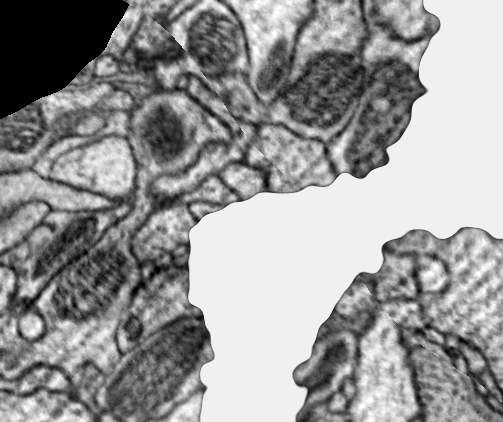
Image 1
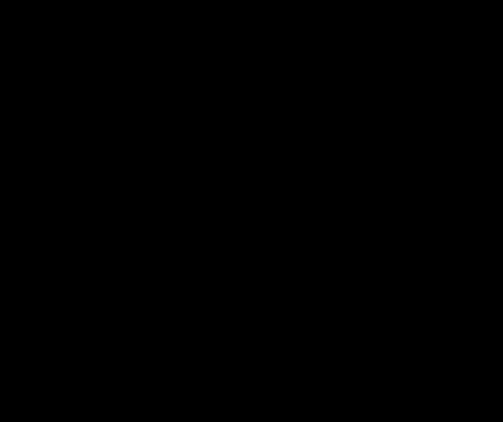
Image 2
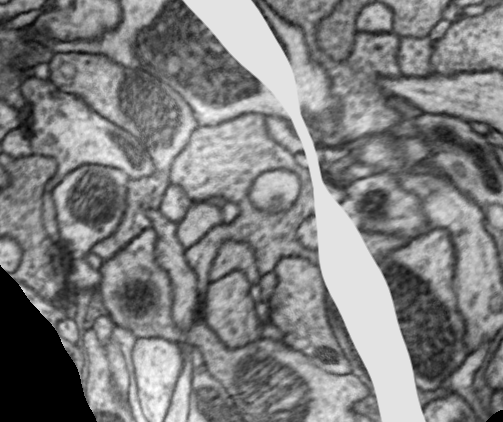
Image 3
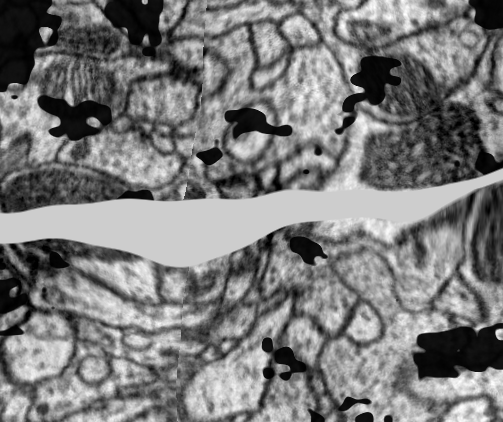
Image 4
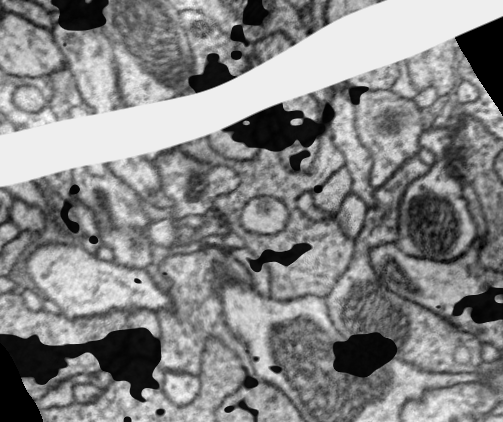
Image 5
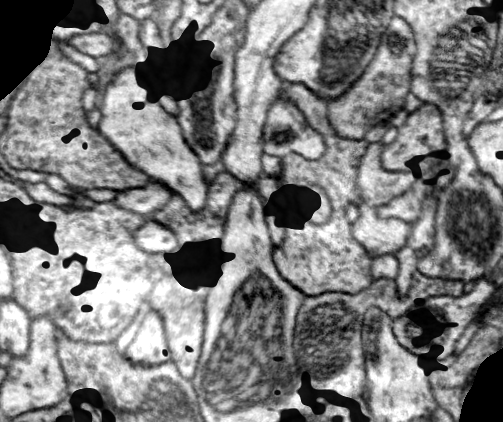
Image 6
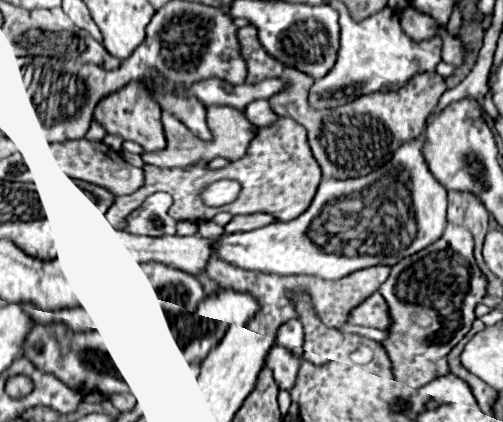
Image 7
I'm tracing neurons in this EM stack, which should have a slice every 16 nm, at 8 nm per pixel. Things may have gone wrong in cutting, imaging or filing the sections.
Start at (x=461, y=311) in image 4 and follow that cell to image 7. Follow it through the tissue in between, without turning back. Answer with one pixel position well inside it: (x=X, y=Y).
(x=371, y=314)

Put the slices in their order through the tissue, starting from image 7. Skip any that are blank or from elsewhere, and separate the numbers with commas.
7, 6, 1, 3, 5, 4

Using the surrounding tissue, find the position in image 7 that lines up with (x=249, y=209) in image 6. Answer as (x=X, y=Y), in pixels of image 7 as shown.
(x=239, y=246)

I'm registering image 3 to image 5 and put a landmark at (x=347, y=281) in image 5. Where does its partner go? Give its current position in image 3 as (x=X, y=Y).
(x=175, y=145)

